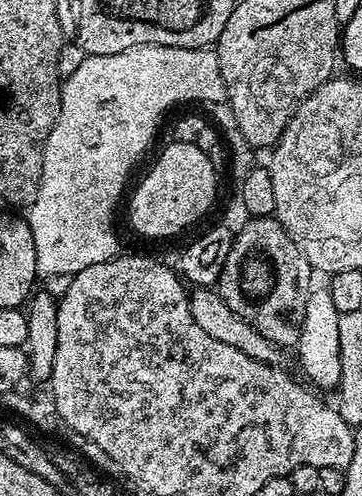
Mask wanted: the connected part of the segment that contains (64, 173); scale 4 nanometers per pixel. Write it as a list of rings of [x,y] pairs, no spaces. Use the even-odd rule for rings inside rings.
[[[148,44],[142,48],[132,48],[123,54],[111,54],[110,56],[86,56],[83,66],[75,70],[75,74],[64,77],[61,85],[61,109],[59,118],[47,134],[47,146],[43,150],[43,178],[39,186],[39,194],[35,198],[33,205],[27,209],[27,219],[31,238],[35,242],[35,258],[37,259],[38,277],[46,278],[51,275],[67,274],[74,276],[79,270],[87,270],[87,266],[95,266],[99,262],[107,262],[118,255],[117,236],[113,233],[113,211],[117,208],[117,203],[121,200],[121,195],[125,192],[125,179],[129,176],[129,171],[137,164],[137,159],[149,148],[149,143],[153,140],[153,135],[157,132],[157,123],[161,120],[161,115],[168,110],[172,104],[181,104],[184,100],[224,101],[226,99],[225,83],[219,70],[216,51],[207,48],[164,48]]]

